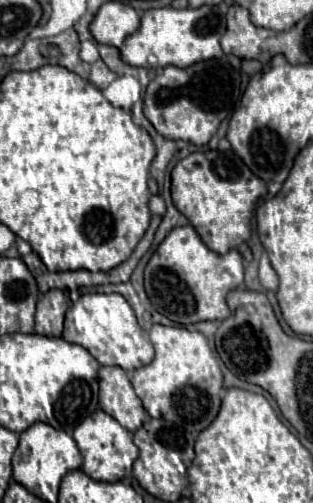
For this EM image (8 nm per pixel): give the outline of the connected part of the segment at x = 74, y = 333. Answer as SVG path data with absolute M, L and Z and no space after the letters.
M120 293L82 295L66 313L62 337L70 343L84 345L100 365L118 365L126 373L148 365L154 357L152 343L142 335L132 307Z

